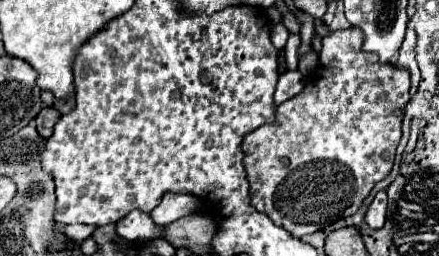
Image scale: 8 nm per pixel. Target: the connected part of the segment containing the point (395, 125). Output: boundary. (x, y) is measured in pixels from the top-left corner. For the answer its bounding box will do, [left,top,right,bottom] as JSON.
[244,28,410,238]

